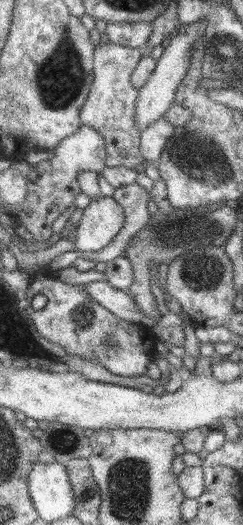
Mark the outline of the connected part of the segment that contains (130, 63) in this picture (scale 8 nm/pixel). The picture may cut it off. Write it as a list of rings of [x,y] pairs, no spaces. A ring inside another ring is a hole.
[[[113,43],[97,44],[94,49],[92,84],[80,109],[81,124],[91,126],[103,136],[107,166],[125,166],[135,170],[146,159],[140,151],[140,133],[135,127],[135,102],[139,89],[130,81],[132,72],[143,56],[142,48],[127,48]]]

